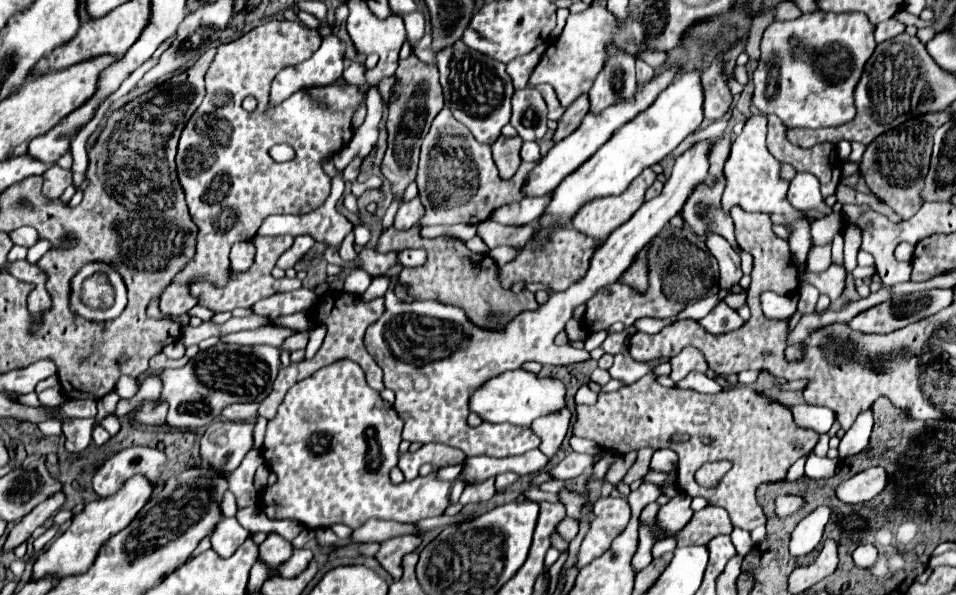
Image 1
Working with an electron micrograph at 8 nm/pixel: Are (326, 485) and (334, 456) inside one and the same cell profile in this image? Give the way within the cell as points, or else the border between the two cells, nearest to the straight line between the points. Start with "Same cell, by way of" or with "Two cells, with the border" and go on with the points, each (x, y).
Same cell, by way of (326, 470)

